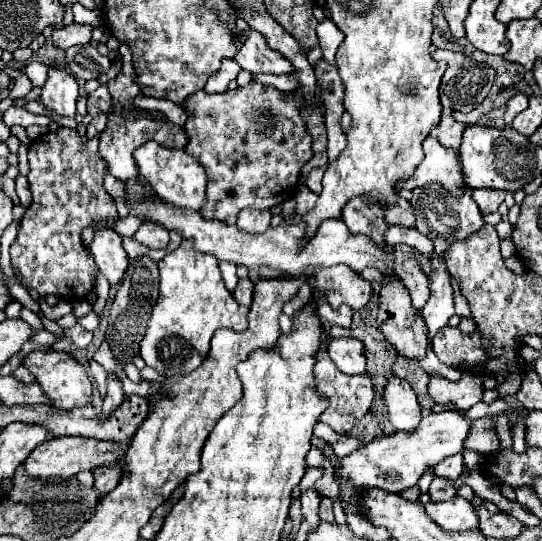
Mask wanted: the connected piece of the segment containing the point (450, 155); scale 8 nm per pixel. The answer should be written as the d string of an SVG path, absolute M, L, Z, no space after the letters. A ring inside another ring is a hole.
M431 135L425 139L425 159L415 169L411 179L403 179L403 183L399 183L397 189L411 191L411 189L423 187L427 183L441 183L453 195L459 195L461 187L465 185L461 167L459 167L459 159L457 159L457 151L443 147Z

